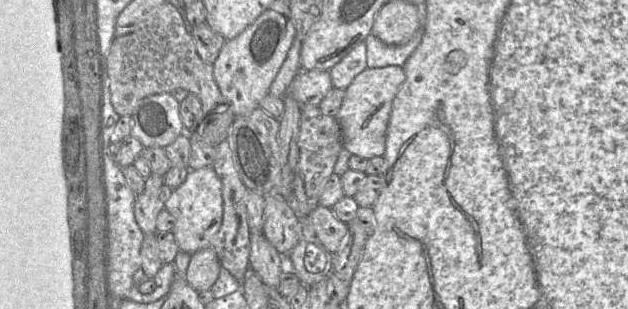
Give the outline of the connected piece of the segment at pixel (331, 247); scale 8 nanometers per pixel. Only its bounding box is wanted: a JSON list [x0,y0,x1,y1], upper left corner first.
[309,204,348,254]

